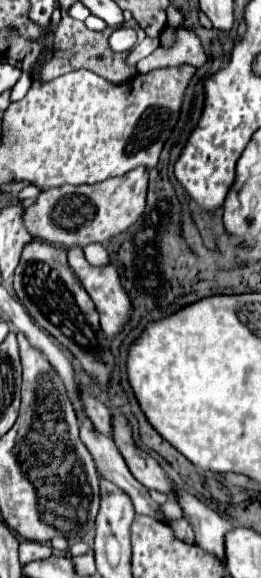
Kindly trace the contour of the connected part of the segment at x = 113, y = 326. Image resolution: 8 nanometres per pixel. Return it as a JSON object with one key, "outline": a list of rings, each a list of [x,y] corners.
{"outline":[[[69,248],[67,250],[67,260],[69,260],[69,266],[73,268],[73,272],[79,276],[81,284],[85,286],[85,290],[89,292],[91,300],[95,302],[97,312],[101,316],[101,328],[103,328],[105,336],[107,338],[117,336],[123,330],[123,326],[131,320],[131,314],[133,314],[133,304],[129,300],[129,294],[121,286],[117,268],[113,264],[107,264],[107,266],[91,266],[85,260],[85,254],[83,254],[81,248]]]}

